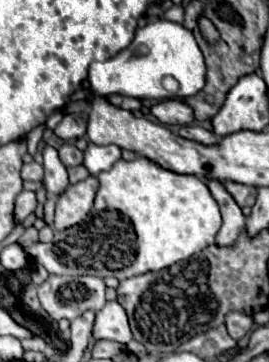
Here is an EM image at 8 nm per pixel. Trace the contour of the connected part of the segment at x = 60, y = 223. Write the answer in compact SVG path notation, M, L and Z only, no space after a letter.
M87 177L85 181L79 181L75 185L69 185L61 197L57 199L57 207L55 207L55 227L57 229L67 229L69 225L73 225L73 217L67 213L89 213L93 207L93 199L97 193L99 181L95 177Z

